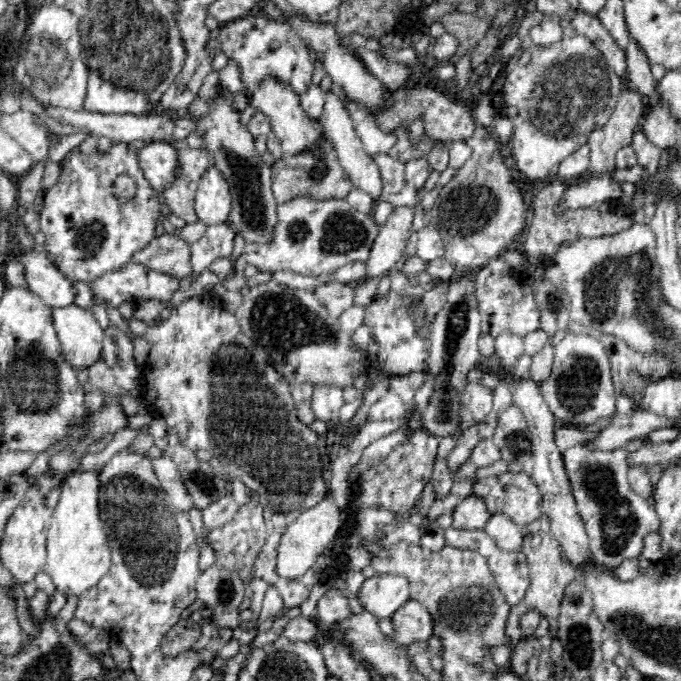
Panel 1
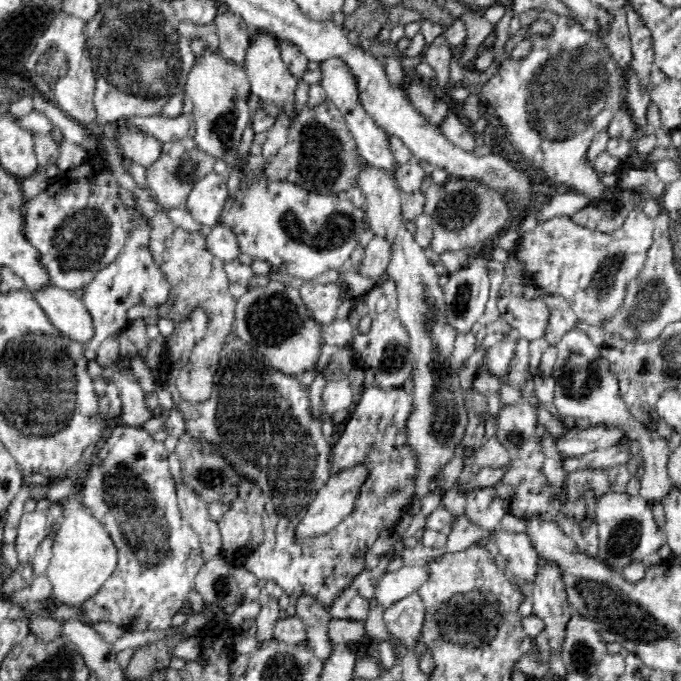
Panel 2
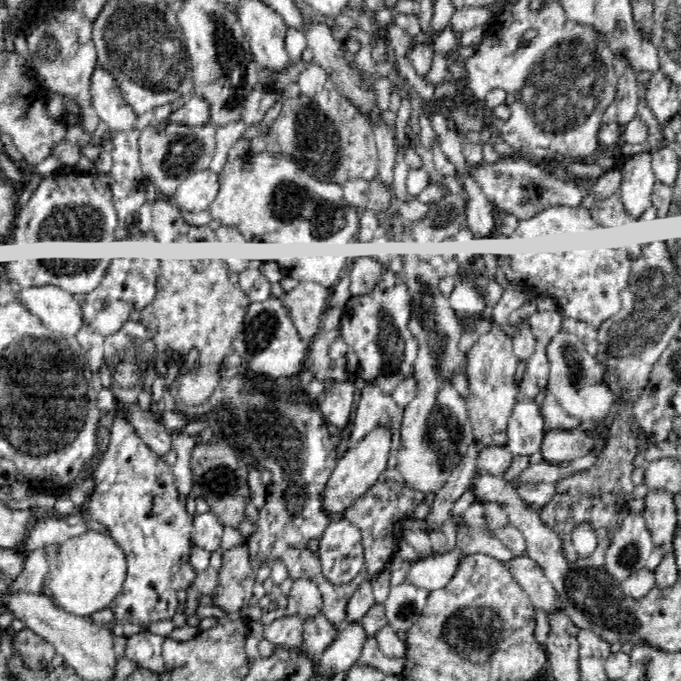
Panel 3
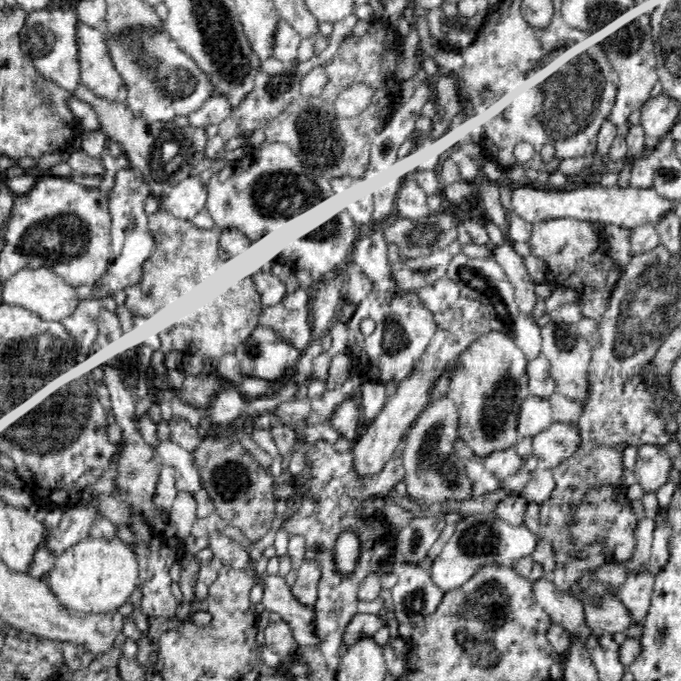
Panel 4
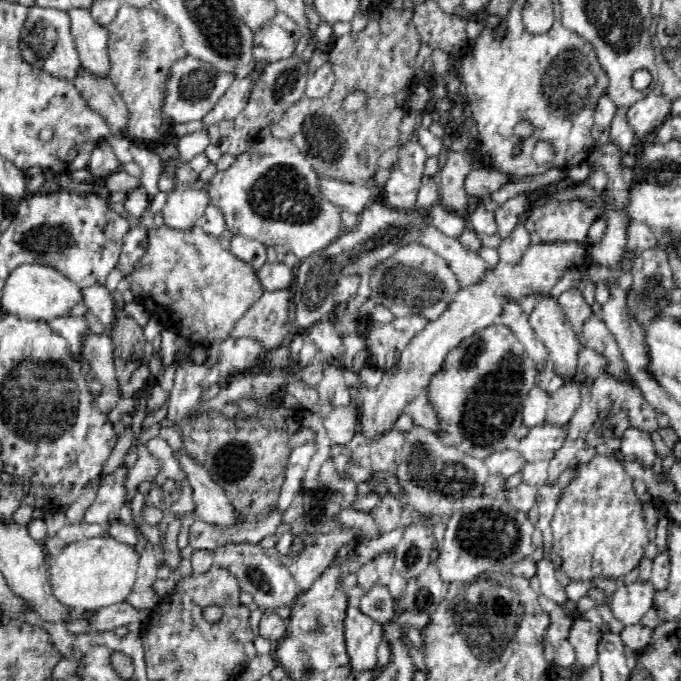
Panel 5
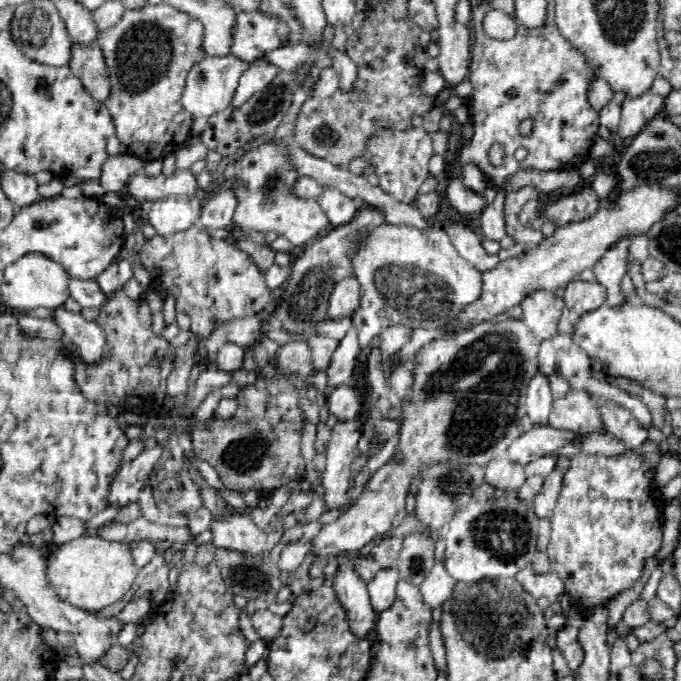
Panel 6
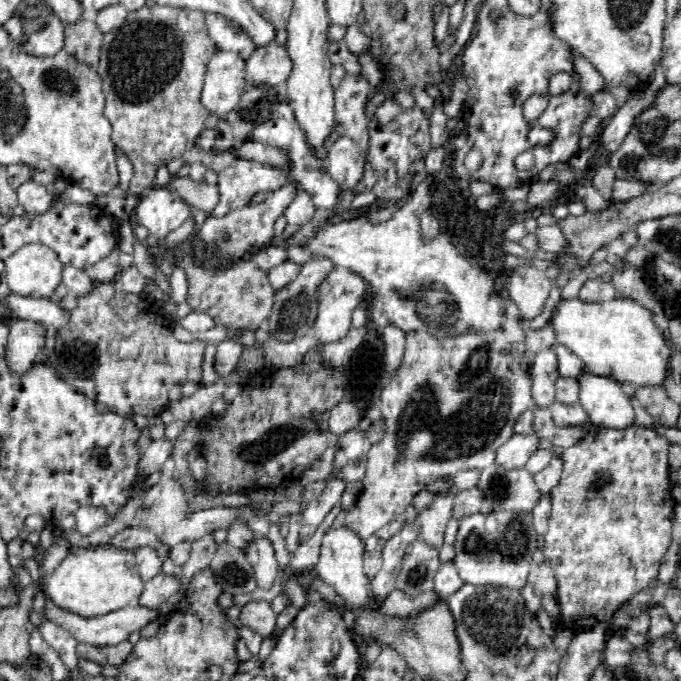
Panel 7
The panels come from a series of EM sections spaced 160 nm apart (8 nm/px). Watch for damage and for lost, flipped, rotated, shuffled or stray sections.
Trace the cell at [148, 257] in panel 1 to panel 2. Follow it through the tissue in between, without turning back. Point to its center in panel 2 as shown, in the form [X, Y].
[198, 278]

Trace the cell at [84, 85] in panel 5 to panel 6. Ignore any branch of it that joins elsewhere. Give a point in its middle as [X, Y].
[88, 64]

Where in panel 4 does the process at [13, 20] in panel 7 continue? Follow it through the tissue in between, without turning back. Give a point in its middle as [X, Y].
[49, 38]

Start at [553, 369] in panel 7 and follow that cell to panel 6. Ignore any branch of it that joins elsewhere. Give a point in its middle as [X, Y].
[540, 398]

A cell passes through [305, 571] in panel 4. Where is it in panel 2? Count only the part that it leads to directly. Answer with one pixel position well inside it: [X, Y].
[317, 619]

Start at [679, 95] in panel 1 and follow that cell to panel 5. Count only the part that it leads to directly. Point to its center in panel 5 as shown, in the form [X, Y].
[652, 112]

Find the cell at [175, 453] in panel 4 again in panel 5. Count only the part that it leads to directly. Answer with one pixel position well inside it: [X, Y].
[213, 506]

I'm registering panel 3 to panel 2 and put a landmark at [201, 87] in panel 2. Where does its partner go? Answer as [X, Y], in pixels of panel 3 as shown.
[200, 74]

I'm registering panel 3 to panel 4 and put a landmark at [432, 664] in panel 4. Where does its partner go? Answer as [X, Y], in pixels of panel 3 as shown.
[430, 663]

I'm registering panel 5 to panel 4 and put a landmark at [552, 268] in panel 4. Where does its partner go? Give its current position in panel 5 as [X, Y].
[548, 263]

